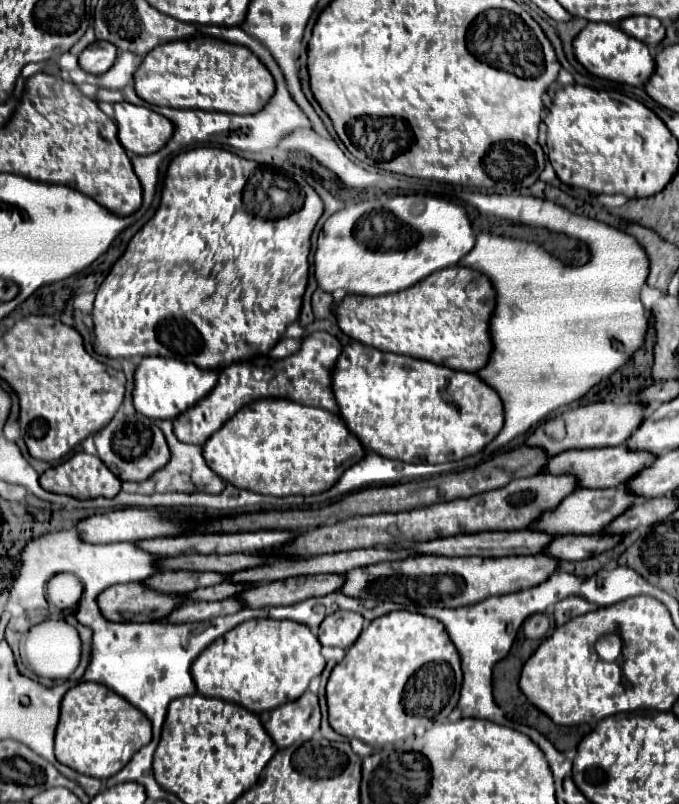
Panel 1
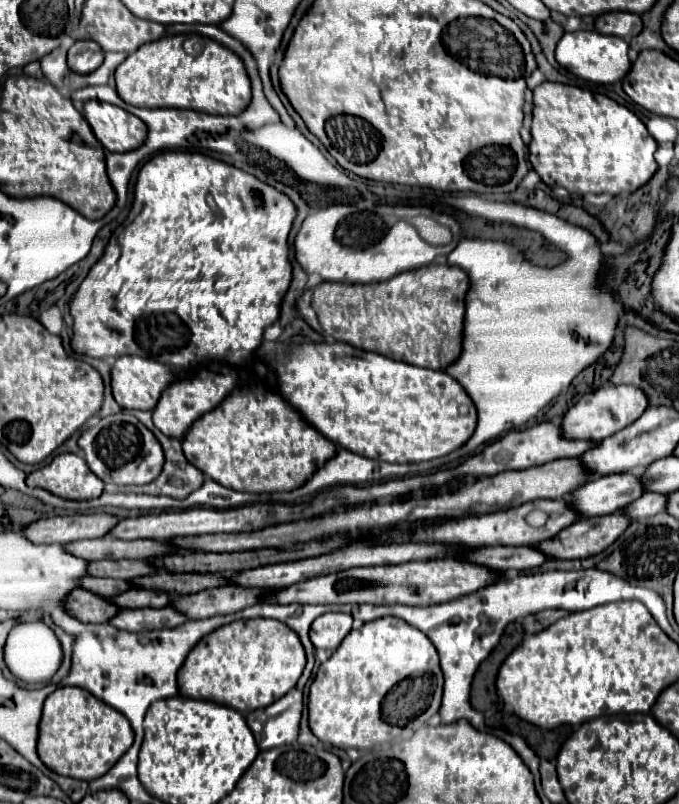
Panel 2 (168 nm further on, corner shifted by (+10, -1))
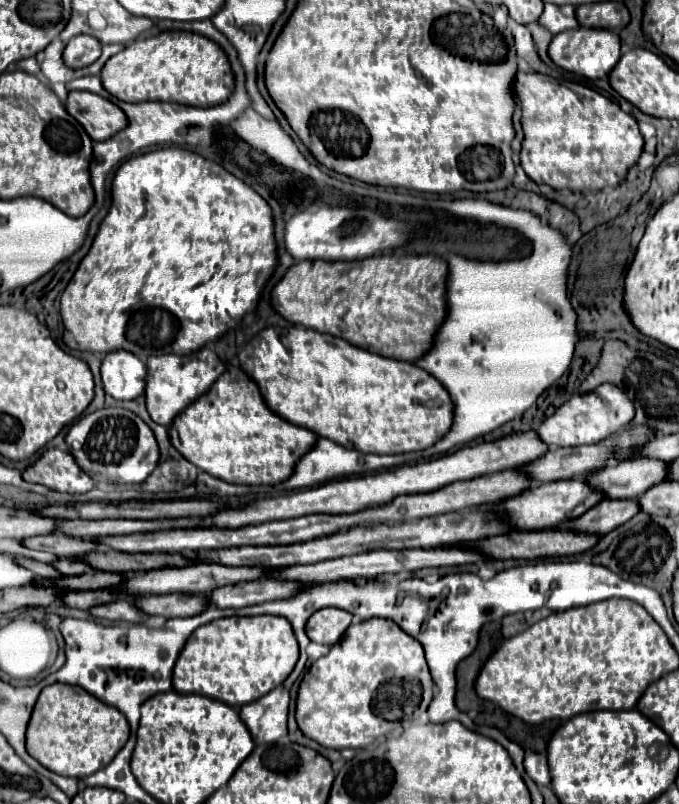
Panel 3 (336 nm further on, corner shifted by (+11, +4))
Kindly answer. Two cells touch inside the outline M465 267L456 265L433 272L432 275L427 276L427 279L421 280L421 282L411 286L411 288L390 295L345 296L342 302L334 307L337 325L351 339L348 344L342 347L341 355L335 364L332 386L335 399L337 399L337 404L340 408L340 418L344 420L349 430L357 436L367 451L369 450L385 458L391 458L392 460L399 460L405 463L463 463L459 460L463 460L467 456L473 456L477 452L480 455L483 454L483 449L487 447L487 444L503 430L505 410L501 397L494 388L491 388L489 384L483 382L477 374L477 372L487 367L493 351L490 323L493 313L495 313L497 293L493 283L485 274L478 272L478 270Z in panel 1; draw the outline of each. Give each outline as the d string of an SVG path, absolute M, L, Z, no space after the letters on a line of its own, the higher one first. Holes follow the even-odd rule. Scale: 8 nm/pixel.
M454 266L390 295L345 296L336 307L341 331L352 340L377 350L428 360L453 370L477 373L487 367L493 351L490 323L497 293L485 274Z
M352 339L342 347L333 372L332 386L340 418L367 451L385 458L415 464L463 463L459 460L477 452L483 454L483 449L501 433L505 424L505 410L499 393L483 382L477 373L377 350Z

